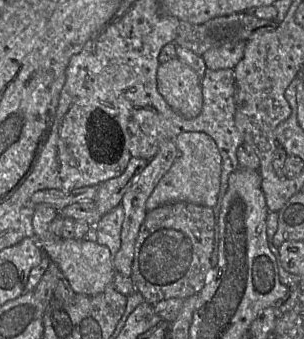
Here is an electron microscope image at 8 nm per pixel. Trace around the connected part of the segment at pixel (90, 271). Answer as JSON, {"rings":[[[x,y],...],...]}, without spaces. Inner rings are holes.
{"rings":[[[46,204],[35,205],[32,219],[34,238],[44,255],[58,266],[75,294],[93,296],[103,292],[109,284],[112,284],[114,275],[113,258],[109,249],[96,241],[63,239],[61,236],[53,235],[49,226],[57,216],[57,212]]]}

